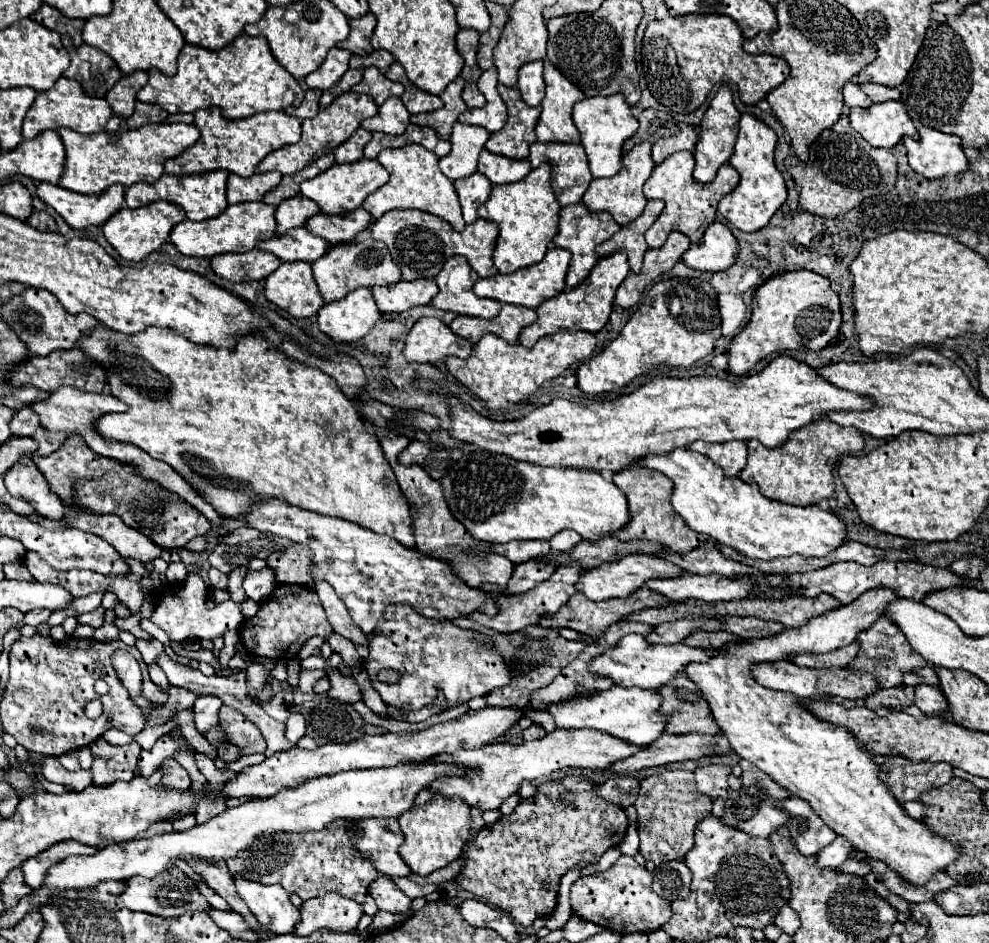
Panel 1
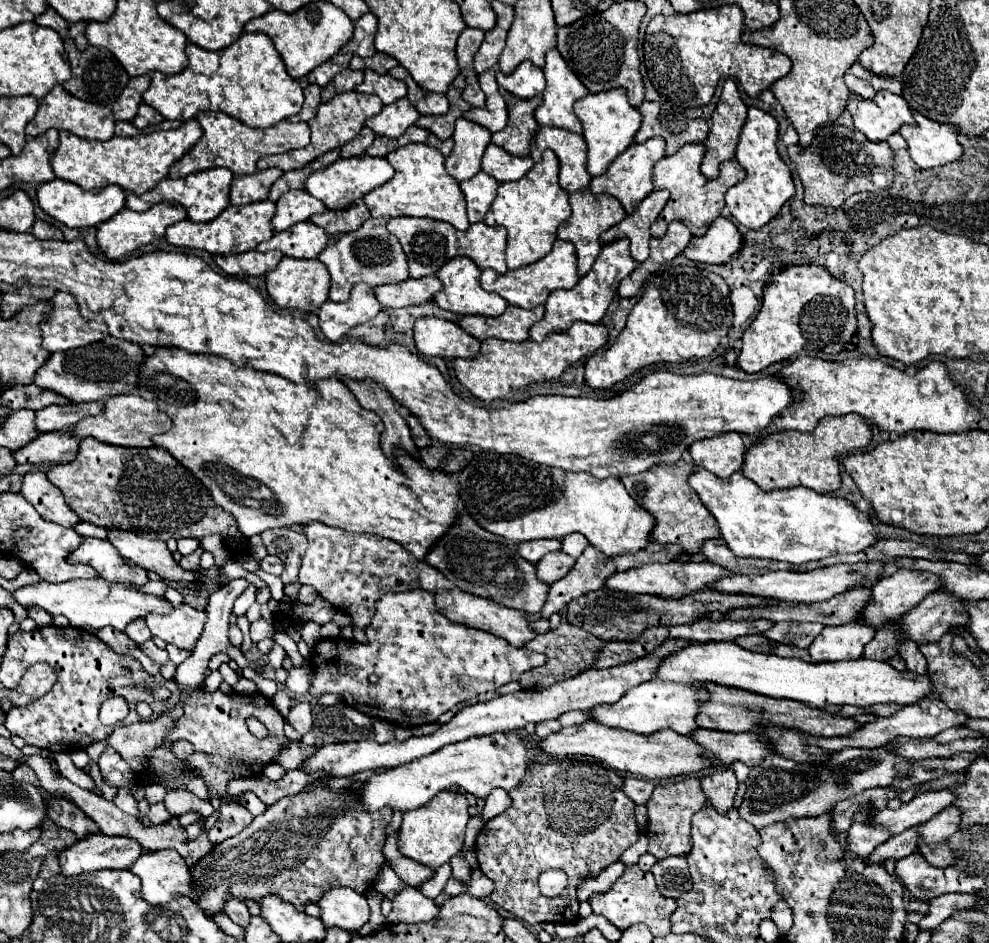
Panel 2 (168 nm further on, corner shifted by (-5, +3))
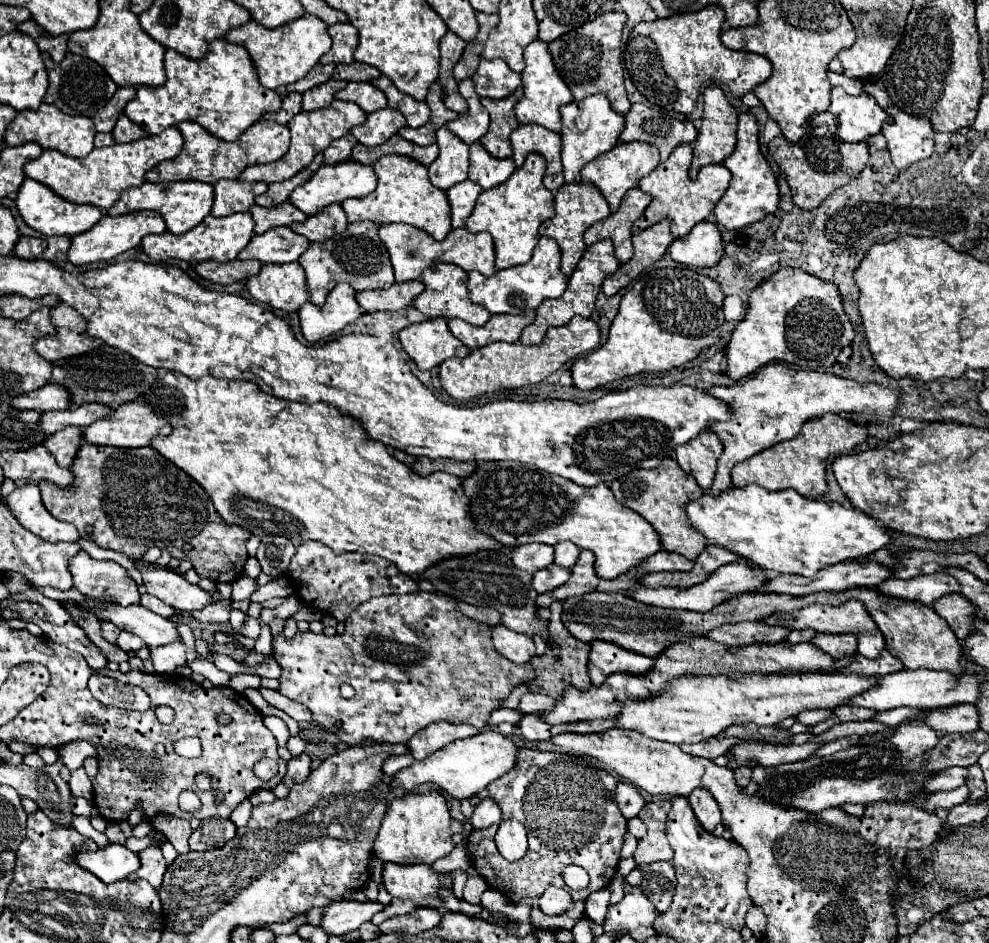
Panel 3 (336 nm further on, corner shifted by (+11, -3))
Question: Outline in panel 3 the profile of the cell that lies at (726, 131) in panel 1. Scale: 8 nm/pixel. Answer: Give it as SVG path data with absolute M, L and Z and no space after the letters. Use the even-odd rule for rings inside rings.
M708 86L704 90L704 116L702 116L702 126L698 130L698 138L694 140L694 158L690 166L690 178L696 180L698 170L708 164L720 164L724 158L728 158L736 146L736 122L738 122L738 112L730 106L726 100L722 88L718 86Z

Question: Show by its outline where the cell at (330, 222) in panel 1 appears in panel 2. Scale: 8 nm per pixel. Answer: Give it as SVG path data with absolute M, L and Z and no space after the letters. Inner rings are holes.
M360 200L346 210L336 210L336 212L326 210L322 214L316 214L310 218L310 222L320 226L326 234L346 234L360 228L368 218L370 218L370 212L366 204Z

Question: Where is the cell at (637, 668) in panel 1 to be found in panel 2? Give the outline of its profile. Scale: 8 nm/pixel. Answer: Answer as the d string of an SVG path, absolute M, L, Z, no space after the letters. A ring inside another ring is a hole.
M706 642L692 644L682 648L680 652L668 656L658 672L658 678L698 684L698 682L714 682L728 688L742 688L756 694L772 696L772 698L788 698L812 704L816 708L826 706L874 706L874 704L900 704L908 706L918 702L920 698L930 694L930 678L916 676L914 672L898 672L888 662L878 660L848 660L848 662L822 662L812 664L798 658L782 658L776 654L754 652L738 646L736 642Z

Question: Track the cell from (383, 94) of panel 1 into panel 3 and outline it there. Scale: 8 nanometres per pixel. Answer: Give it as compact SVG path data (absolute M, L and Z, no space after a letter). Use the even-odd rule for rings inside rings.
M348 82L346 88L336 92L336 98L356 102L366 114L388 106L388 100L386 100L384 92L378 90L376 86L372 86L370 82Z

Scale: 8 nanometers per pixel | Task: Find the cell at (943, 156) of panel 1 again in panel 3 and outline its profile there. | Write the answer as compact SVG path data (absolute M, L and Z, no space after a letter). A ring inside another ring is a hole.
M888 108L892 122L882 126L882 134L888 140L888 152L898 170L906 170L912 164L930 158L934 152L934 130L926 118L904 114L898 108Z

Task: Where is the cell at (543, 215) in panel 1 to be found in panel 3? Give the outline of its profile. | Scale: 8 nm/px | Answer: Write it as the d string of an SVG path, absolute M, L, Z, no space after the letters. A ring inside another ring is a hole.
M528 154L526 162L514 170L508 182L484 190L474 206L472 216L466 222L470 232L490 232L496 250L496 270L526 264L532 258L532 250L538 244L538 228L542 222L554 216L554 196L546 190L542 178L546 174L546 160L540 154Z

